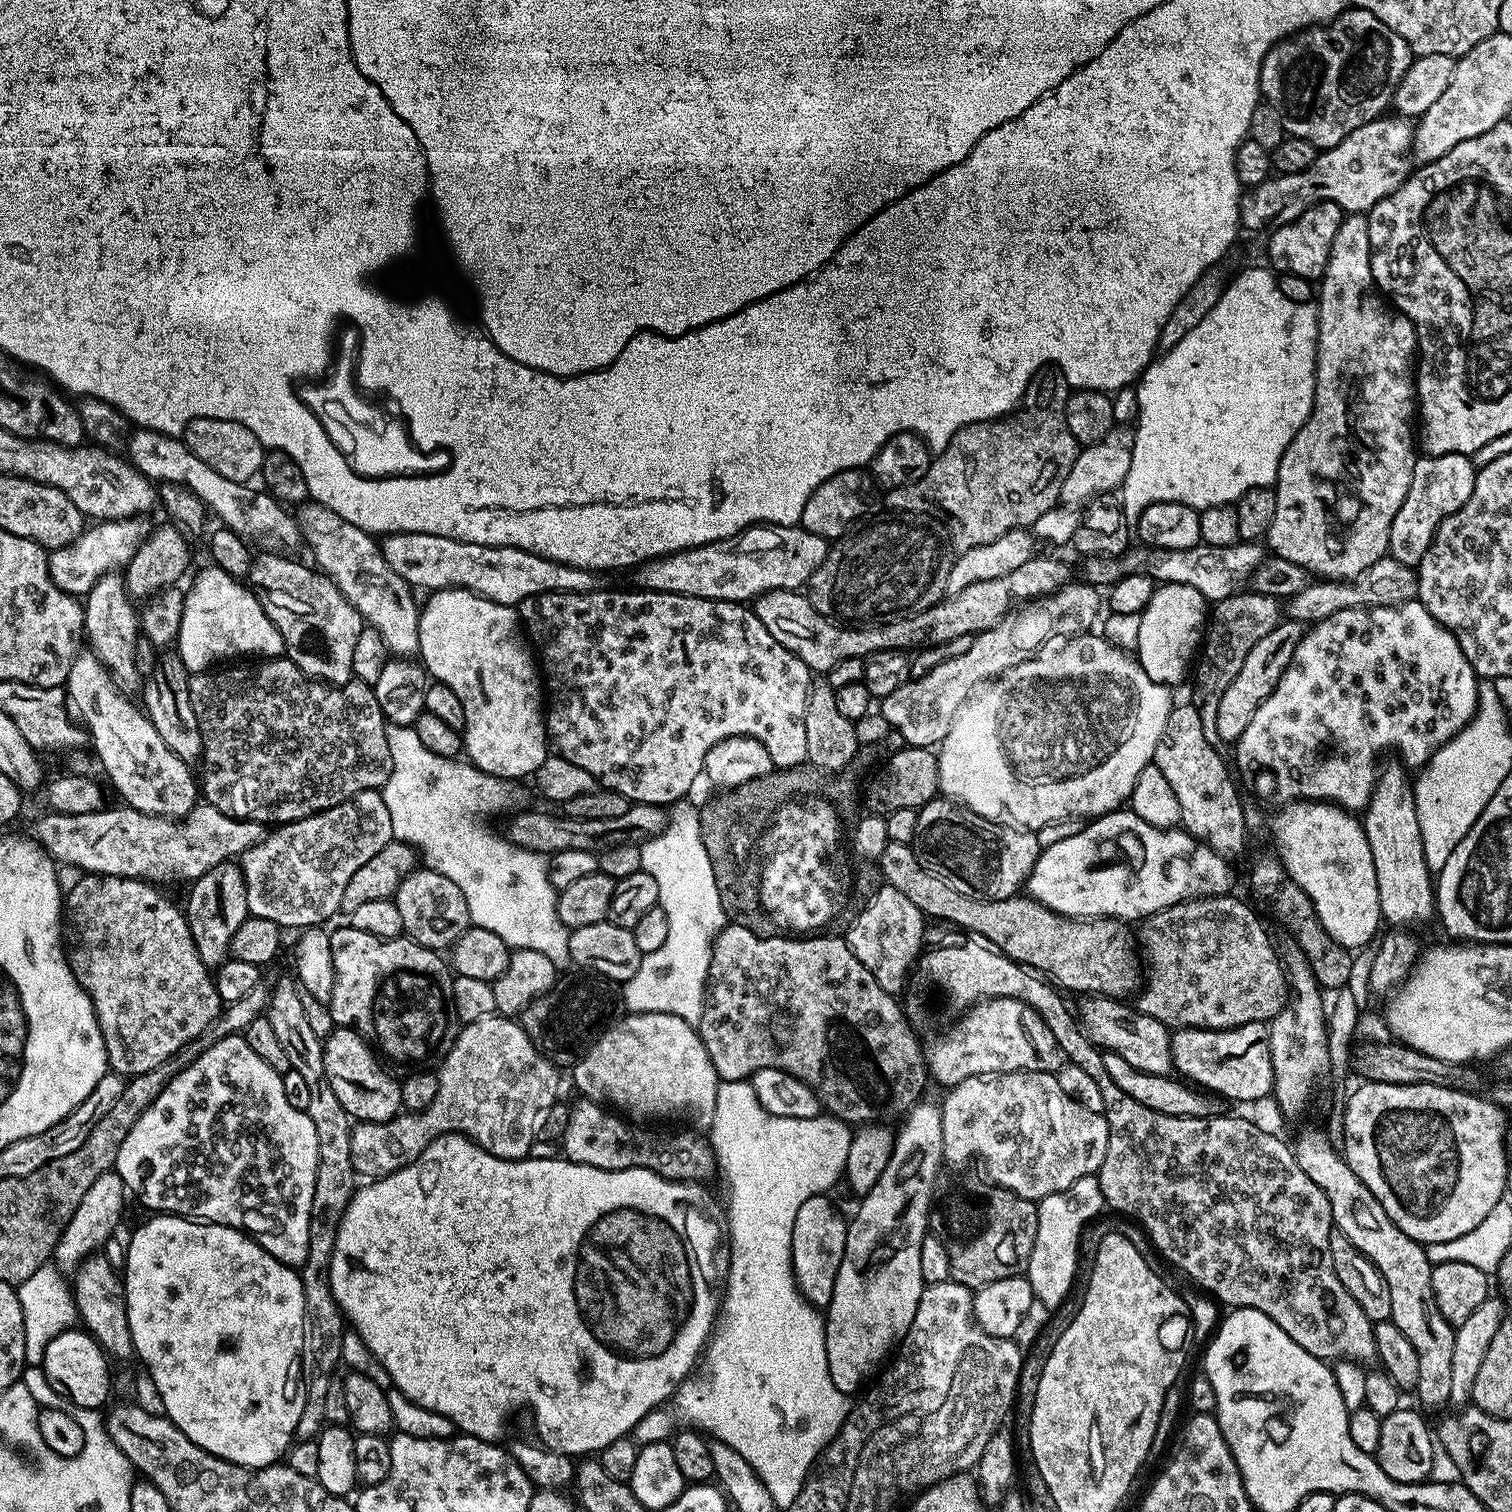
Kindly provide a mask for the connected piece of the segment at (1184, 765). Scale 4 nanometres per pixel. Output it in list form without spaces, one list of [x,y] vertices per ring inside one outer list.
[[[1177,703],[1166,724],[1162,742],[1158,744],[1154,763],[1158,770],[1162,770],[1166,782],[1170,782],[1170,787],[1174,789],[1174,798],[1178,798],[1183,831],[1193,836],[1197,842],[1207,844],[1219,856],[1233,858],[1232,856],[1243,850],[1244,836],[1246,837],[1242,792],[1234,776],[1232,781],[1223,758],[1216,751],[1217,745],[1206,742],[1202,718],[1198,718],[1195,703]]]

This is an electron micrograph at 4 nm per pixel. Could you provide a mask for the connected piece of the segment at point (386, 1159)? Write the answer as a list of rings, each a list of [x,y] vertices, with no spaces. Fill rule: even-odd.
[[[493,1014],[486,1018],[478,1018],[478,1022],[470,1022],[463,1025],[456,1033],[456,1041],[447,1049],[448,1057],[440,1064],[438,1075],[440,1077],[440,1085],[438,1086],[438,1098],[434,1098],[434,1102],[425,1112],[408,1112],[394,1117],[393,1120],[387,1120],[384,1124],[366,1124],[363,1122],[357,1123],[352,1130],[350,1138],[350,1158],[354,1162],[354,1170],[364,1178],[379,1178],[381,1176],[389,1176],[391,1172],[396,1172],[400,1168],[406,1167],[407,1164],[413,1164],[416,1159],[422,1154],[422,1150],[426,1150],[426,1146],[432,1140],[436,1140],[439,1136],[451,1136],[459,1134],[467,1136],[479,1148],[485,1148],[490,1154],[494,1154],[503,1160],[523,1160],[528,1155],[533,1143],[538,1139],[536,1127],[540,1124],[540,1119],[551,1110],[556,1104],[556,1087],[560,1084],[561,1073],[558,1071],[557,1065],[552,1061],[547,1060],[540,1051],[530,1042],[530,1038],[525,1034],[524,1028],[515,1019]]]

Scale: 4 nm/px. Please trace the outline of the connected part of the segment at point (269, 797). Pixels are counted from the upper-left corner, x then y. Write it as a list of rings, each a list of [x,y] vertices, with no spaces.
[[[268,658],[257,664],[260,664],[257,668],[232,668],[236,666],[228,666],[225,667],[228,668],[225,672],[209,670],[189,675],[190,702],[194,706],[194,714],[198,718],[202,747],[204,747],[202,755],[202,765],[204,764],[202,796],[207,803],[213,804],[218,810],[222,810],[222,814],[233,816],[235,820],[253,820],[265,826],[279,826],[301,820],[307,816],[313,816],[319,812],[331,813],[334,806],[354,798],[354,794],[359,792],[383,789],[384,783],[388,781],[392,773],[392,763],[390,762],[390,748],[386,742],[388,732],[386,721],[378,706],[378,698],[373,685],[364,684],[355,678],[339,686],[325,684],[305,676],[300,667],[287,658]]]

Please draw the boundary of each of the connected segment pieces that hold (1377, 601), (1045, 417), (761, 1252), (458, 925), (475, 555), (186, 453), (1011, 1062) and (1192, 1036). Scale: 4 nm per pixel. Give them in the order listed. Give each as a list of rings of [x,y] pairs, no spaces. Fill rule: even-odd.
[[[1385,558],[1351,582],[1309,583],[1306,590],[1287,601],[1287,619],[1311,626],[1316,621],[1330,618],[1330,614],[1338,614],[1340,610],[1347,608],[1399,608],[1417,599],[1416,573],[1416,568],[1402,566],[1402,562]]]
[[[1056,378],[1053,384],[1040,384],[1041,382],[1029,383],[1028,387],[1023,389],[1024,398],[1022,403],[1017,407],[1016,411],[1007,415],[999,422],[989,422],[986,424],[972,424],[967,428],[956,432],[952,436],[952,440],[944,448],[943,452],[939,453],[929,463],[928,469],[922,474],[922,478],[918,478],[914,483],[908,484],[904,488],[894,488],[887,493],[888,496],[884,500],[884,504],[892,512],[901,512],[901,517],[912,518],[908,516],[921,516],[924,520],[933,520],[934,523],[940,524],[940,528],[957,544],[957,549],[960,552],[966,552],[976,546],[986,546],[990,542],[994,542],[998,538],[1002,538],[1007,532],[1013,532],[1016,528],[1023,528],[1025,530],[1031,529],[1032,525],[1046,514],[1050,509],[1057,507],[1060,500],[1060,491],[1063,483],[1070,474],[1071,467],[1074,466],[1076,456],[1078,453],[1078,445],[1074,434],[1070,434],[1070,426],[1066,422],[1066,409],[1068,409],[1068,397],[1070,389],[1063,379]]]
[[[725,1080],[718,1086],[716,1109],[710,1129],[710,1143],[712,1151],[716,1153],[716,1167],[719,1175],[721,1177],[724,1175],[724,1180],[728,1183],[726,1244],[732,1247],[732,1253],[728,1256],[728,1289],[725,1292],[723,1289],[722,1307],[719,1309],[714,1331],[702,1356],[702,1368],[704,1364],[704,1372],[708,1375],[708,1381],[705,1384],[696,1380],[697,1378],[682,1381],[676,1390],[674,1405],[676,1404],[677,1414],[688,1423],[685,1425],[696,1430],[703,1429],[713,1441],[725,1444],[736,1450],[738,1454],[742,1454],[742,1458],[746,1458],[748,1465],[756,1472],[756,1477],[764,1483],[772,1503],[780,1510],[787,1510],[794,1502],[794,1498],[798,1498],[798,1494],[807,1482],[812,1469],[816,1467],[820,1457],[823,1456],[824,1449],[835,1440],[850,1411],[849,1397],[845,1393],[839,1392],[830,1378],[830,1370],[826,1362],[825,1317],[800,1295],[800,1289],[796,1287],[796,1275],[792,1273],[792,1231],[794,1230],[794,1218],[798,1214],[798,1206],[802,1206],[802,1202],[806,1202],[806,1198],[831,1193],[831,1188],[836,1183],[841,1183],[842,1177],[845,1175],[847,1155],[850,1151],[853,1133],[853,1129],[844,1121],[827,1114],[814,1118],[782,1118],[770,1114],[758,1102],[748,1080]]]
[[[427,866],[411,872],[398,886],[395,894],[398,915],[402,918],[403,935],[433,950],[448,950],[467,932],[472,919],[466,906],[466,898],[450,878],[433,872]]]
[[[389,532],[379,541],[380,554],[386,560],[386,566],[390,566],[390,570],[394,570],[394,574],[398,574],[398,578],[402,578],[413,589],[428,588],[427,590],[443,590],[445,588],[461,588],[466,591],[473,592],[483,599],[490,602],[519,606],[523,600],[538,594],[546,594],[547,592],[594,592],[601,587],[600,580],[595,571],[590,568],[579,568],[578,566],[566,566],[562,562],[554,562],[548,558],[535,556],[526,550],[518,550],[514,546],[482,546],[474,542],[458,542],[454,538],[442,538],[438,534],[414,534],[413,532]]]
[[[136,428],[135,431],[127,437],[126,445],[128,444],[128,456],[133,468],[141,472],[143,476],[147,476],[153,482],[160,484],[177,484],[186,490],[190,491],[204,503],[205,509],[209,513],[212,512],[220,519],[219,523],[223,527],[229,528],[241,540],[247,542],[249,545],[255,546],[257,544],[260,550],[268,554],[280,554],[286,549],[301,547],[302,537],[300,528],[296,525],[293,513],[275,497],[268,494],[267,491],[259,490],[255,492],[254,489],[248,488],[247,483],[239,484],[230,478],[222,478],[222,474],[218,474],[218,470],[210,470],[210,466],[206,466],[206,462],[202,462],[200,458],[194,455],[183,439],[174,436],[164,436],[161,432],[150,432],[147,428]]]
[[[1014,998],[973,1004],[955,1024],[933,1040],[936,1041],[926,1048],[928,1074],[943,1086],[1001,1072],[1057,1073],[1066,1063],[1064,1051],[1054,1042],[1054,1034],[1050,1034],[1050,1026],[1046,1026],[1026,1002]]]
[[[1250,1022],[1246,1026],[1225,1028],[1216,1032],[1213,1028],[1182,1028],[1172,1032],[1172,1066],[1181,1072],[1185,1081],[1201,1084],[1209,1093],[1217,1092],[1228,1100],[1260,1100],[1273,1095],[1274,1066],[1270,1062],[1270,1034],[1268,1024]]]

